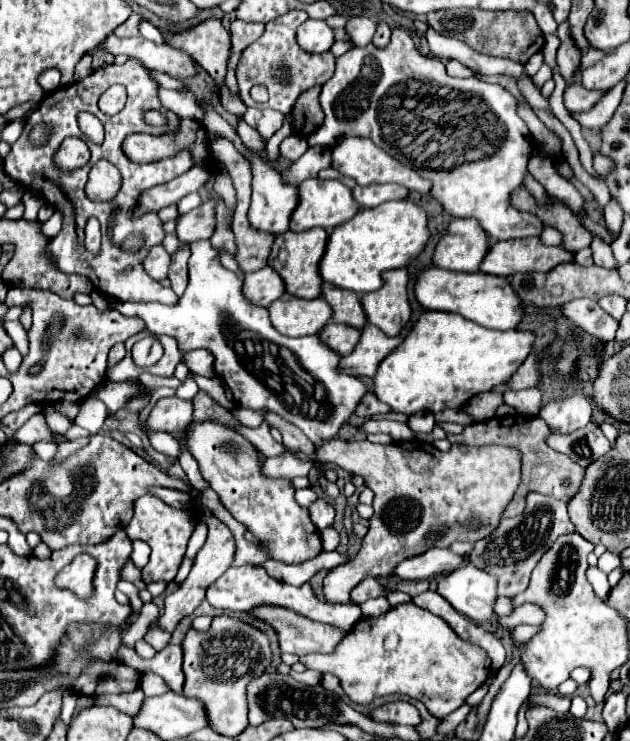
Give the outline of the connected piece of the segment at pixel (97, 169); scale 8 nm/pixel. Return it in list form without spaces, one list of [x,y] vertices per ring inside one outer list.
[[[99,161],[91,167],[85,193],[91,201],[113,201],[123,185],[123,177],[109,161]]]

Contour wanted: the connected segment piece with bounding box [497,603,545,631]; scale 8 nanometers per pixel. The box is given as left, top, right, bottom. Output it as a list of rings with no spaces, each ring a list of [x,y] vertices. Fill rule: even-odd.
[[[527,603],[527,605],[517,607],[517,609],[515,609],[511,615],[507,615],[507,617],[497,617],[497,625],[499,625],[501,629],[507,629],[507,631],[509,631],[509,629],[521,625],[521,623],[541,625],[543,619],[545,619],[545,613],[541,611],[541,607]]]

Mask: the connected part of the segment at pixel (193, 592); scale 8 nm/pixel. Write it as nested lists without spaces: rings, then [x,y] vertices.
[[[201,509],[199,521],[207,525],[207,541],[205,541],[205,545],[199,549],[199,553],[195,555],[195,563],[193,563],[193,567],[191,567],[191,573],[189,573],[189,577],[183,581],[183,585],[179,587],[179,591],[167,595],[167,609],[165,609],[165,613],[163,613],[161,617],[157,617],[157,619],[151,623],[151,625],[161,627],[161,629],[167,631],[167,633],[171,633],[171,631],[175,629],[175,625],[177,625],[183,617],[187,617],[187,615],[191,615],[191,613],[195,611],[195,607],[205,599],[207,587],[209,587],[211,583],[215,583],[215,579],[219,579],[219,577],[227,571],[227,565],[231,565],[231,561],[233,561],[235,539],[233,539],[233,535],[231,535],[231,531],[225,527],[225,523],[221,523],[217,517],[213,517],[207,509]]]

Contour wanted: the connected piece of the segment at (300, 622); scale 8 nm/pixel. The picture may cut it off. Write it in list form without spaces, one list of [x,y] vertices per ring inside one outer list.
[[[259,605],[259,607],[251,609],[249,615],[255,617],[255,619],[259,619],[259,621],[263,621],[263,623],[267,623],[267,625],[271,625],[275,629],[281,653],[295,653],[295,655],[333,653],[337,649],[337,645],[341,643],[341,639],[349,633],[349,631],[339,629],[335,625],[311,621],[311,619],[295,613],[293,609],[285,609],[285,607],[277,607],[277,605]]]

